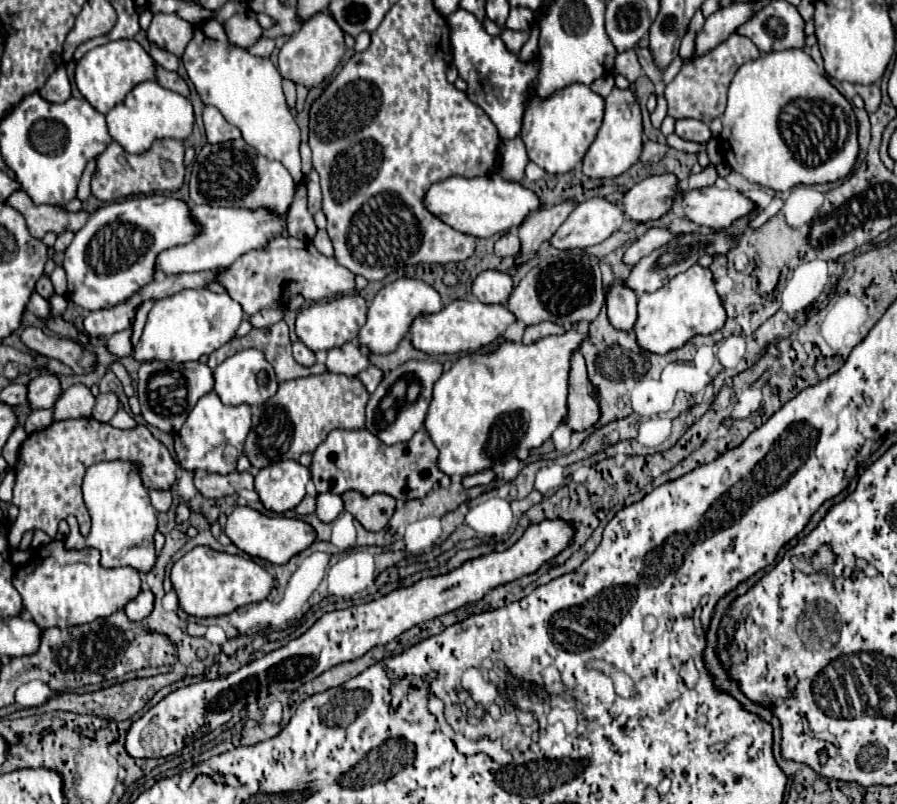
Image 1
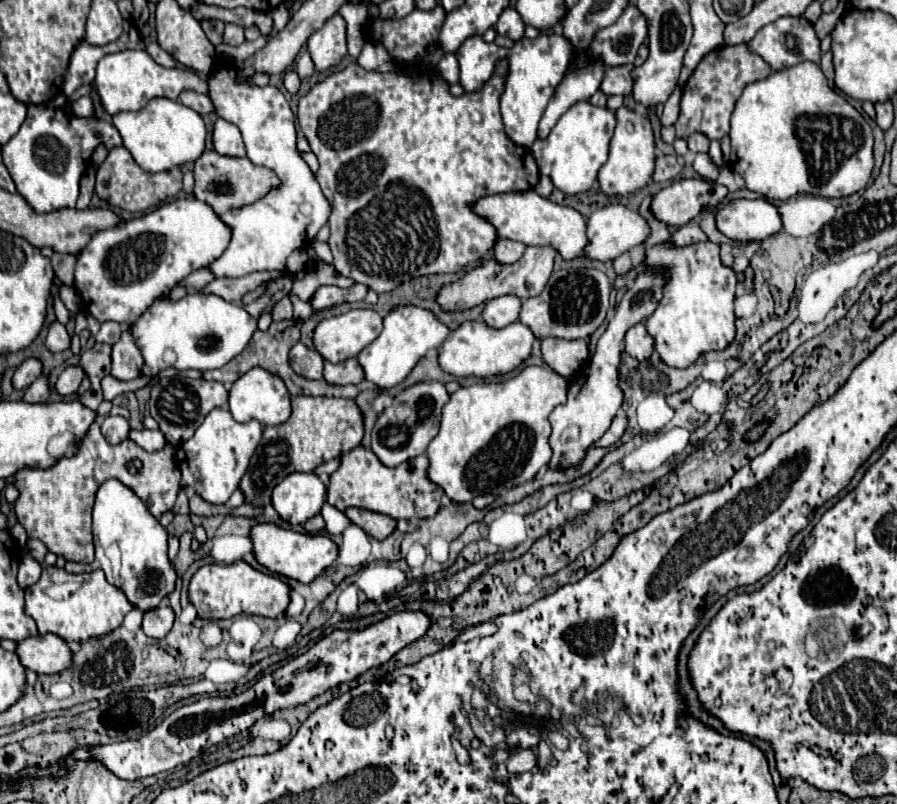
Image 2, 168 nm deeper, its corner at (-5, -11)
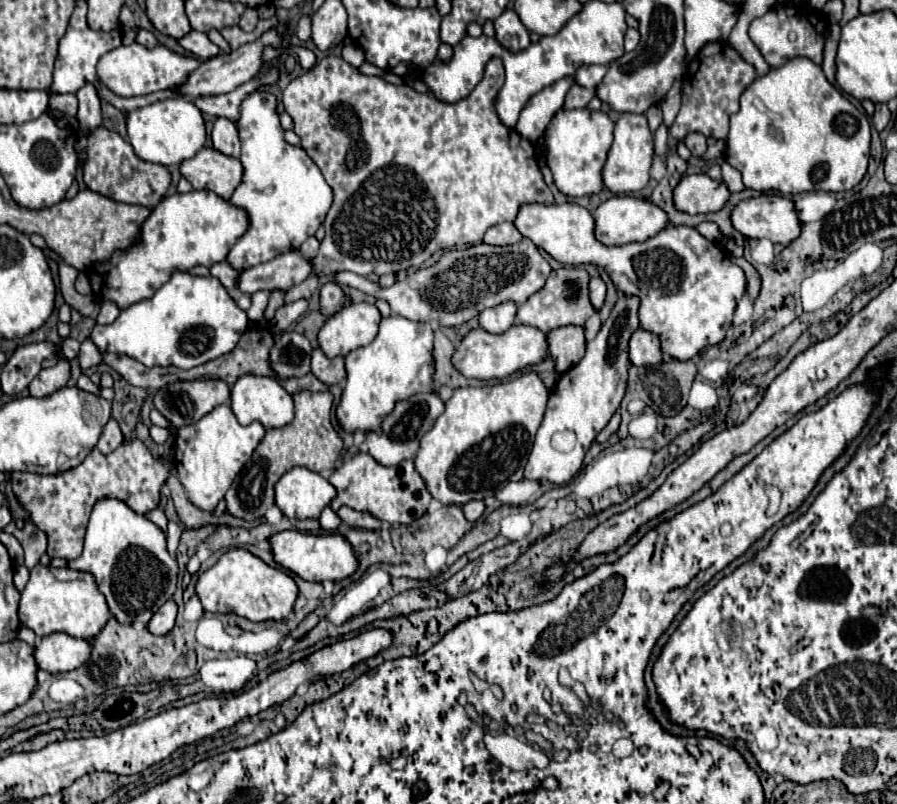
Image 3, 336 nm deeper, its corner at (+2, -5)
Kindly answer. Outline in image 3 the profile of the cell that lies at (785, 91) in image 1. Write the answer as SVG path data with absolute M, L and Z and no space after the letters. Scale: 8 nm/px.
M795 57L783 67L771 69L765 77L755 79L743 91L741 109L731 117L725 159L743 175L745 187L761 193L775 191L781 195L795 195L805 191L847 191L867 173L869 139L867 115L827 81L817 63L807 57Z

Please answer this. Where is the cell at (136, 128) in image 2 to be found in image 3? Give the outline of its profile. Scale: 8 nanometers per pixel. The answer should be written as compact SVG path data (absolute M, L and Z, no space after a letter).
M183 97L157 101L147 107L129 111L127 133L129 133L129 143L133 145L135 153L143 161L159 163L165 167L193 157L197 151L205 147L205 141L207 141L207 131L205 131L205 121L201 111L195 107L193 101Z

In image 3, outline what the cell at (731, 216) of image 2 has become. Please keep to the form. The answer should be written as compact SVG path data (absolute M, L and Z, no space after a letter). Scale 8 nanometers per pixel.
M761 195L761 197L753 197L747 201L741 201L733 213L731 213L731 221L733 227L737 231L741 231L745 237L749 239L769 239L773 243L779 245L789 245L791 241L795 241L801 235L801 221L795 209L793 199L781 197L781 195Z

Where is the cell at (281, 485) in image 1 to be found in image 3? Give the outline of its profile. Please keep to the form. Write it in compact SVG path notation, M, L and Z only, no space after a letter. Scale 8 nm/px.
M303 467L287 471L275 485L277 507L289 521L319 519L321 511L331 505L335 493L335 487L327 479Z

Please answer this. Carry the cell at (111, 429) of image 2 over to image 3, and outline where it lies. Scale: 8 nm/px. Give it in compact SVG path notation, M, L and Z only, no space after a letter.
M111 419L111 421L105 425L105 429L103 429L103 435L101 435L99 443L97 443L97 449L99 449L103 455L107 455L107 453L115 451L121 443L123 443L121 429L119 429L117 421L115 421L115 419Z

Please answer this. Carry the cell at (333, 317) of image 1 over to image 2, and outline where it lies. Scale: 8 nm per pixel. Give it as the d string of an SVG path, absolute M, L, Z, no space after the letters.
M370 307L350 309L348 313L322 319L314 329L312 341L314 341L314 349L322 355L322 359L330 363L342 363L350 357L356 357L366 345L370 345L378 337L378 331L382 331L382 317L374 309Z

